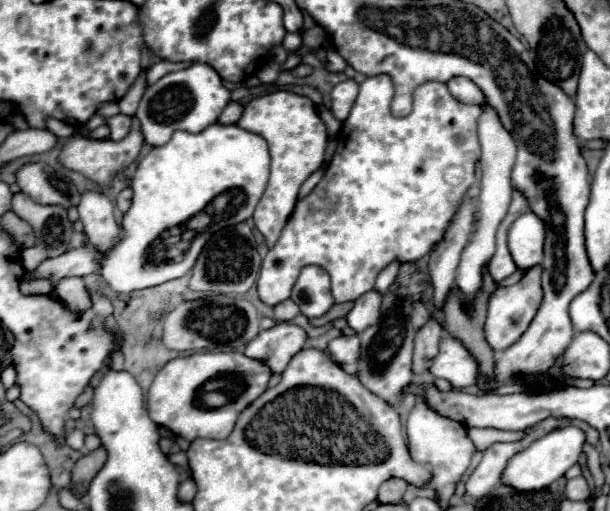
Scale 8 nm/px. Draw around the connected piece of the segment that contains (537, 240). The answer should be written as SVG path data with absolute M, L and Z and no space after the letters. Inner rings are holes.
M532 211L522 213L508 229L508 249L514 263L520 269L530 269L542 263L544 245L544 223L532 215Z

